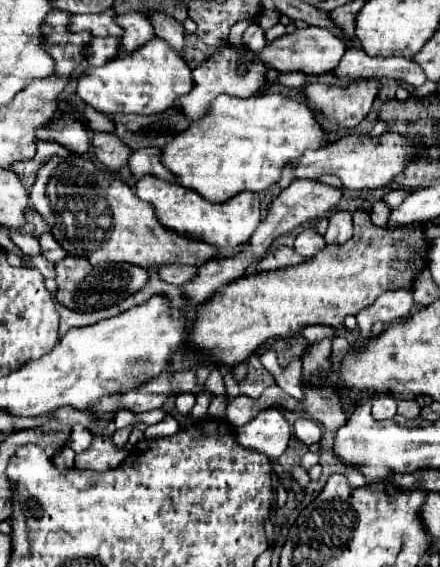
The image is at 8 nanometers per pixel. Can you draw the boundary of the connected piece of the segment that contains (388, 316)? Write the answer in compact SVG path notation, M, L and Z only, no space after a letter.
M394 291L394 295L382 295L382 299L374 303L374 307L368 307L366 311L360 311L356 315L360 327L360 337L356 341L356 347L366 343L366 339L370 339L370 331L376 321L388 325L400 317L406 317L412 311L412 307L414 307L412 291Z

